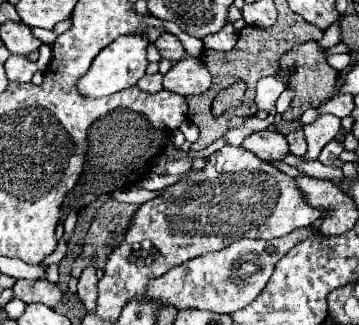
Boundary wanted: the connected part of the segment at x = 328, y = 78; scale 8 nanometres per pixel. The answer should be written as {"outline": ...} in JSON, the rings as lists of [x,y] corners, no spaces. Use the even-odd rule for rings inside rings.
{"outline":[[[308,41],[308,43],[302,43],[290,51],[286,51],[282,57],[280,57],[280,69],[288,71],[288,87],[292,89],[294,97],[292,97],[292,103],[290,103],[290,109],[286,113],[282,113],[282,119],[286,121],[296,121],[308,107],[320,107],[322,103],[326,103],[332,95],[334,95],[334,87],[336,87],[336,75],[338,71],[332,69],[328,63],[326,63],[326,55],[324,55],[326,49],[322,49],[318,45],[318,41]]]}

